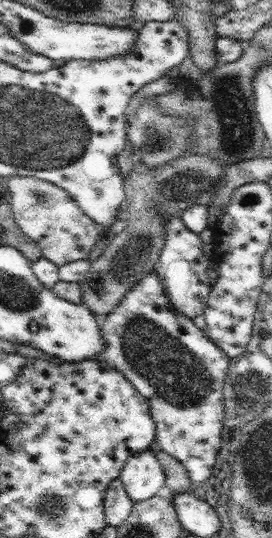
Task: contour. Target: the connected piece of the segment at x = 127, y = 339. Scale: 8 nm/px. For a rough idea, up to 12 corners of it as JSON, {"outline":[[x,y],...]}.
{"outline":[[156,271],[100,320],[98,361],[148,401],[155,443],[205,484],[232,362]]}

